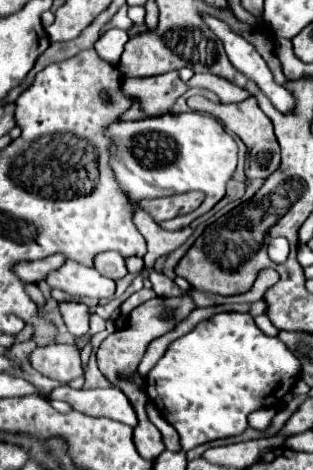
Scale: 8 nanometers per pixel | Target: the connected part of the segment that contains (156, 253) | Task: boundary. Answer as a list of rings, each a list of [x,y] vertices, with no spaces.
[[[139,205],[133,207],[133,223],[135,223],[135,227],[139,229],[139,233],[147,241],[147,255],[143,257],[145,259],[145,267],[151,267],[157,257],[163,257],[163,255],[173,253],[193,233],[191,227],[185,227],[185,229],[179,229],[179,231],[165,231],[165,229],[161,229],[147,215],[147,211],[143,211]]]

